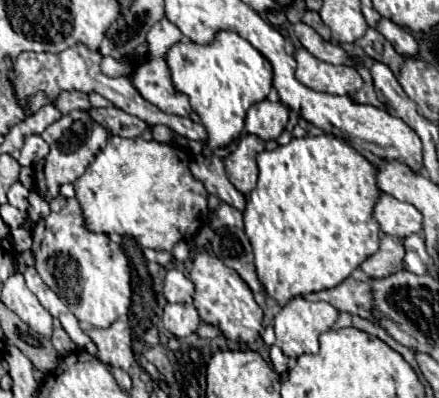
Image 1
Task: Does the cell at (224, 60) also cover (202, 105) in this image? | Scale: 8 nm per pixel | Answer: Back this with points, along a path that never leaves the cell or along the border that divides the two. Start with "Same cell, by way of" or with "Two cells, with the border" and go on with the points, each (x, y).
Same cell, by way of (224, 75), (212, 70)

